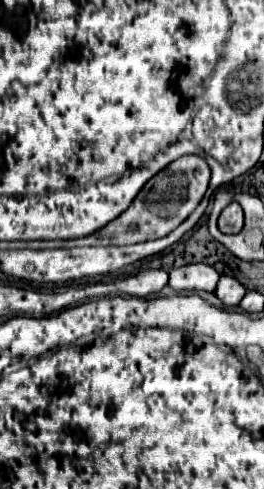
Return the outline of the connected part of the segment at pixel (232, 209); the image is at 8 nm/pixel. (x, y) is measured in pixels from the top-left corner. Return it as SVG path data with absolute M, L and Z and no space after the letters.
M236 202L228 204L218 218L218 228L224 234L238 234L242 230L242 224L244 224L244 212Z

